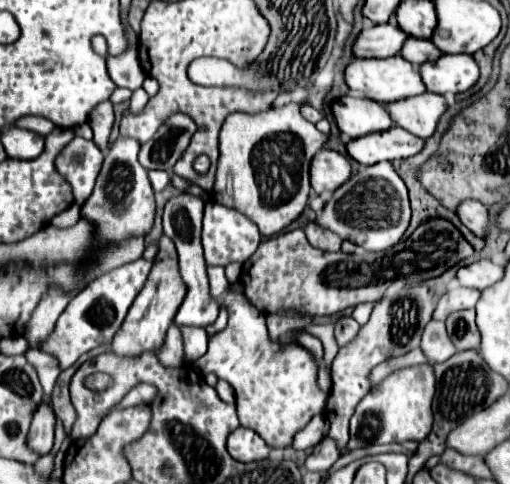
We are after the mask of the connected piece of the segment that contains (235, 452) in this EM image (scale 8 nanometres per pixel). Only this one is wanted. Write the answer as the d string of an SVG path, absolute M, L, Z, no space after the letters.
M236 428L228 436L228 452L232 458L238 462L256 462L256 460L266 460L270 454L272 446L268 446L254 430L250 428Z

